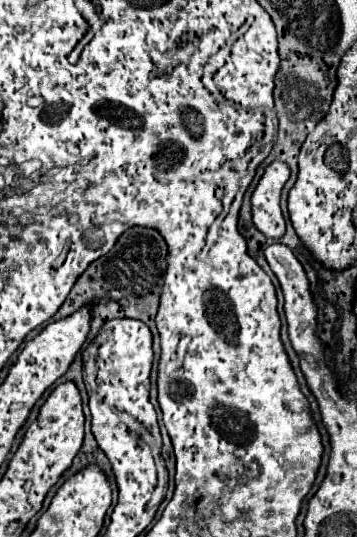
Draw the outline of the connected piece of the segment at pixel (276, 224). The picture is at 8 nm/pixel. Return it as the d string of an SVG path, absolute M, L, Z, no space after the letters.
M272 162L252 194L254 226L274 240L282 238L286 232L284 216L280 210L280 194L288 178L290 166L286 162Z

